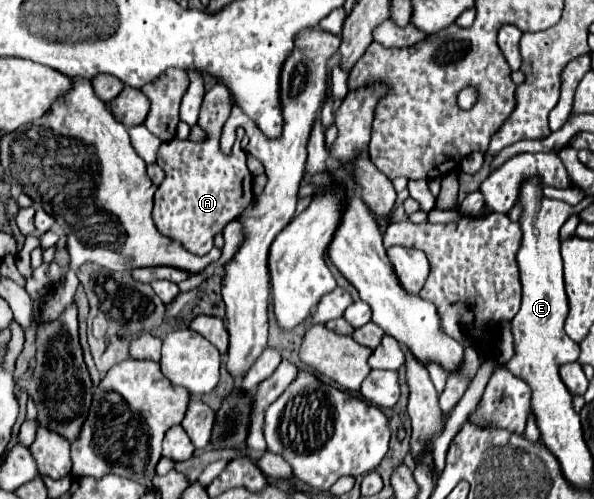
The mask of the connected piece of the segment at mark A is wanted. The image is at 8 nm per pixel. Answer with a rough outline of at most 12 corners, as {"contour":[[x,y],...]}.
{"contour":[[227,90],[205,94],[201,142],[157,150],[165,180],[153,222],[205,256],[213,236],[252,202],[253,176],[237,128],[219,150]]}

